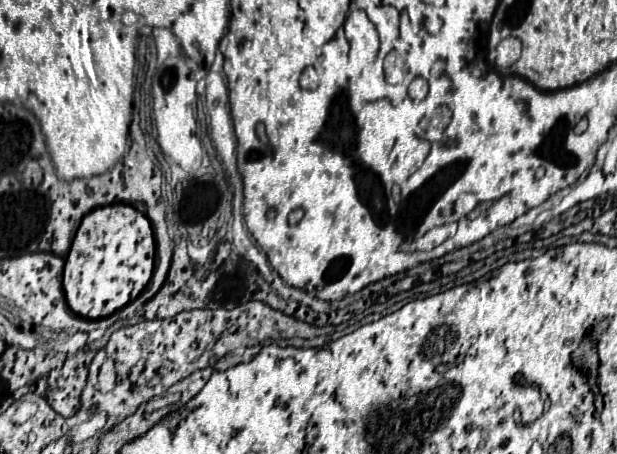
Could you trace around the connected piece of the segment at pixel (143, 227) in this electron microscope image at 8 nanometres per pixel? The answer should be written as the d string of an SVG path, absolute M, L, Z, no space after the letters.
M108 204L90 210L80 222L64 264L62 288L72 312L98 320L136 300L154 272L154 248L150 220L130 204Z

